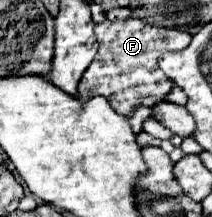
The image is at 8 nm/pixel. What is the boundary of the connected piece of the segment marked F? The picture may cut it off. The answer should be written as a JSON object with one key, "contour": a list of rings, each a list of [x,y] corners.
{"contour":[[[140,18],[96,24],[94,32],[99,43],[97,56],[85,70],[77,98],[89,100],[93,96],[105,96],[111,108],[123,116],[131,114],[137,106],[153,106],[165,100],[165,94],[173,88],[163,70],[157,68],[157,58],[167,50],[183,50],[191,42],[191,34],[177,28],[157,28],[147,25]]]}

